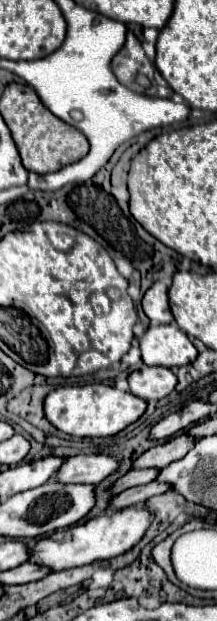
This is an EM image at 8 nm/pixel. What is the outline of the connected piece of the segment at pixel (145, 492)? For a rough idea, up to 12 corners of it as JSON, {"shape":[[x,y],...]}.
{"shape":[[159,482],[129,488],[111,498],[109,508],[143,506],[151,496],[167,492]]}

